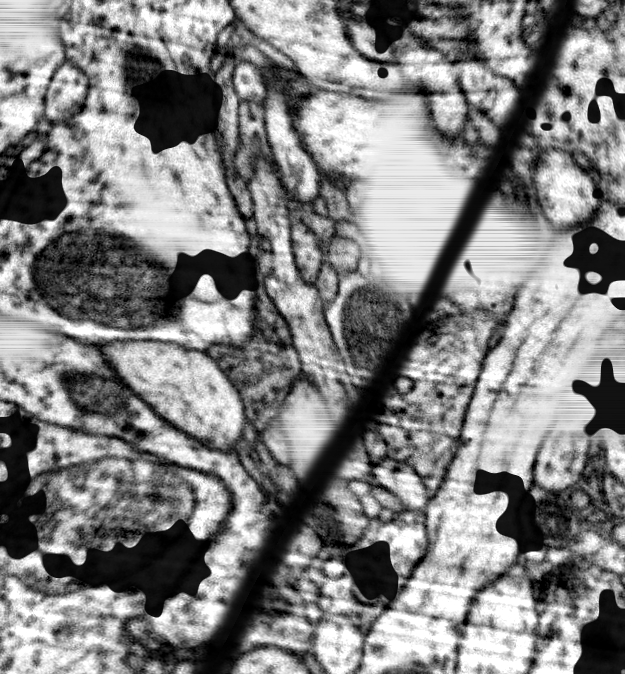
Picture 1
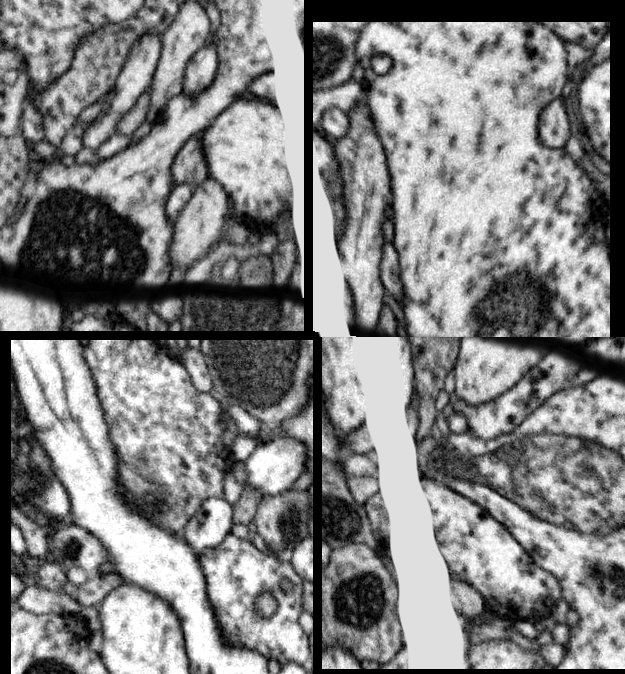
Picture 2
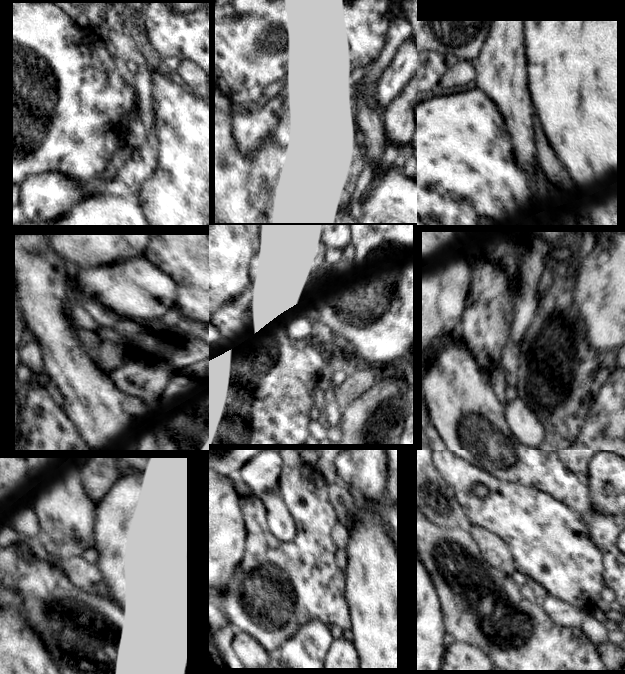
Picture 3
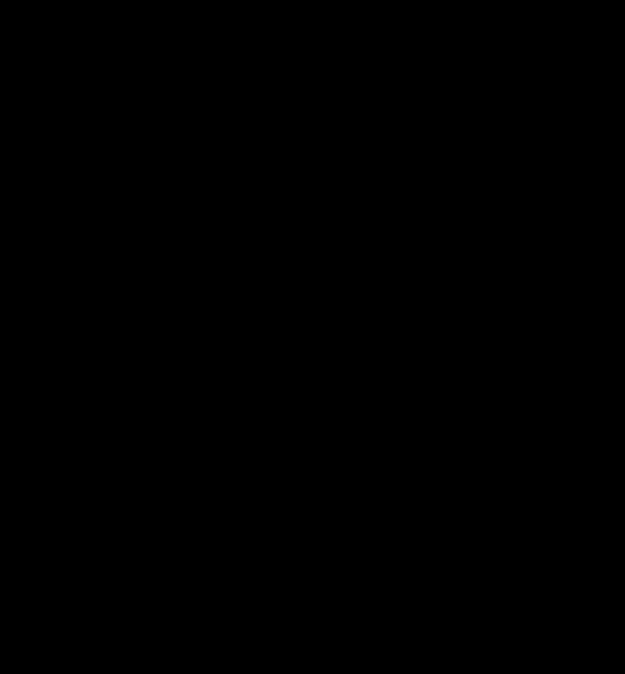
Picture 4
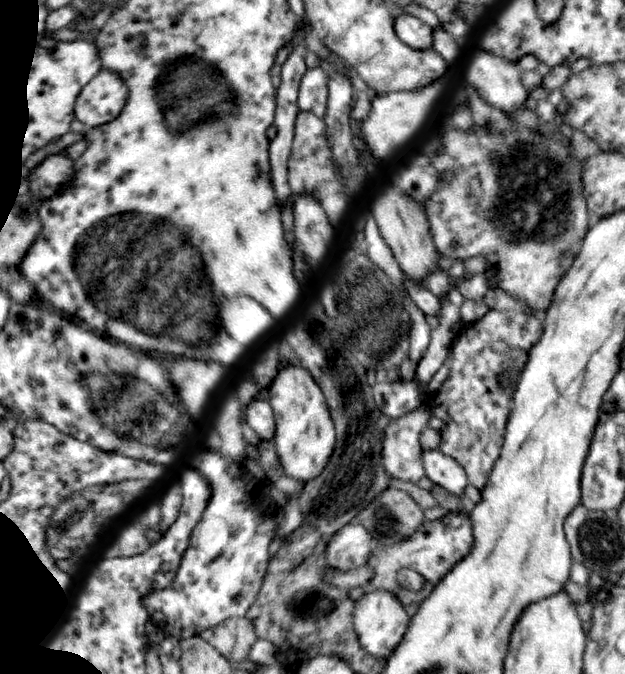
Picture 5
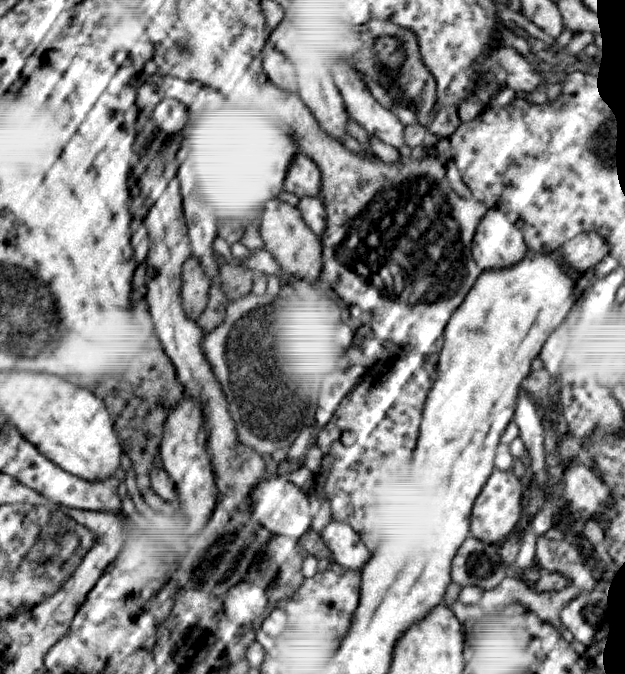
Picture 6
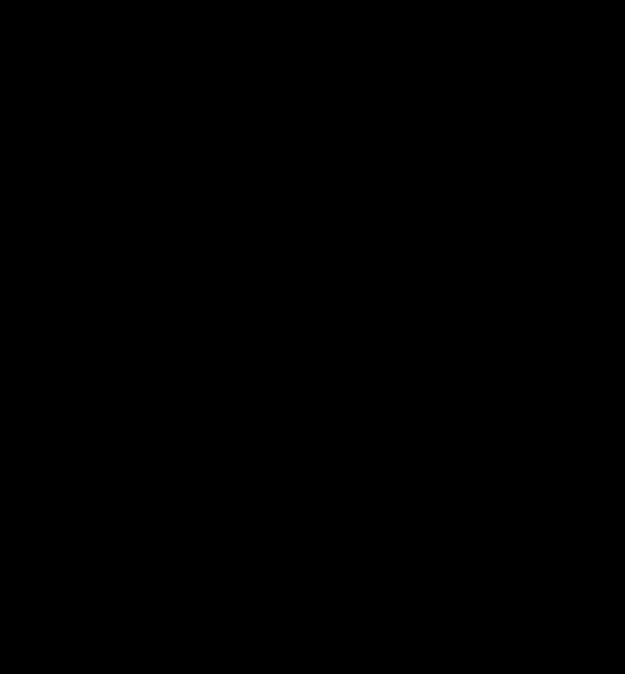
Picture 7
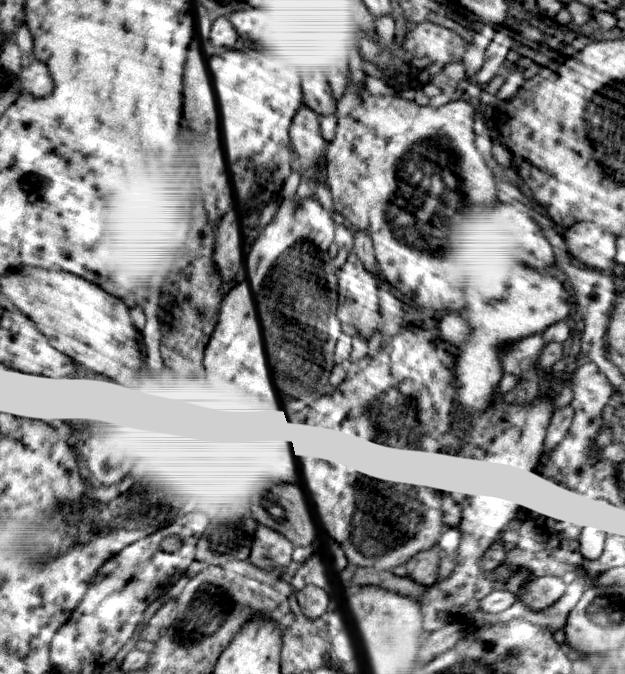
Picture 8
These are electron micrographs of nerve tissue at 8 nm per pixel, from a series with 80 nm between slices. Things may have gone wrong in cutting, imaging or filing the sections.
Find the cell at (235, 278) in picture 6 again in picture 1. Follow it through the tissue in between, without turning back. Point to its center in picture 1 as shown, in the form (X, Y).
(343, 255)

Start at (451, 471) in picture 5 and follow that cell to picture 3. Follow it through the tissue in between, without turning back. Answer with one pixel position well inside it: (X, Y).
(261, 474)

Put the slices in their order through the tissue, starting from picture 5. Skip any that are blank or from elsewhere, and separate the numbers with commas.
5, 1, 6, 2, 8, 3

